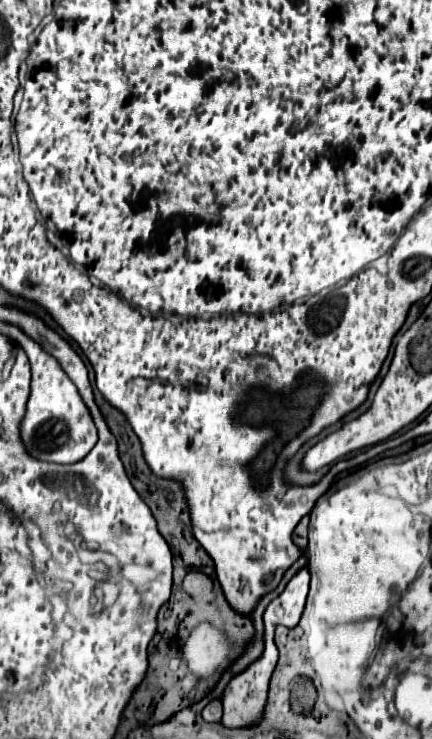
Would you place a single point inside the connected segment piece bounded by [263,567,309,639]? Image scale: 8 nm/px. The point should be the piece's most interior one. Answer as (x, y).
(286, 609)

